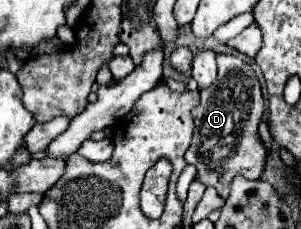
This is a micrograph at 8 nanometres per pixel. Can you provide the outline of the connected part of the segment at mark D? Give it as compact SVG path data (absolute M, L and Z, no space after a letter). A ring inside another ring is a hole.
M212 49L196 51L194 63L192 63L192 77L198 81L198 89L202 89L200 91L202 101L192 111L196 129L194 129L192 145L186 151L184 159L186 163L192 163L198 169L196 177L204 185L216 187L220 197L226 199L230 193L232 179L236 175L242 175L246 179L260 179L264 169L266 149L264 149L264 143L256 137L258 123L264 113L260 83L254 69L248 63L244 63L240 57L226 55L226 53L220 53L216 57ZM216 73L218 73L218 83L214 83Z

